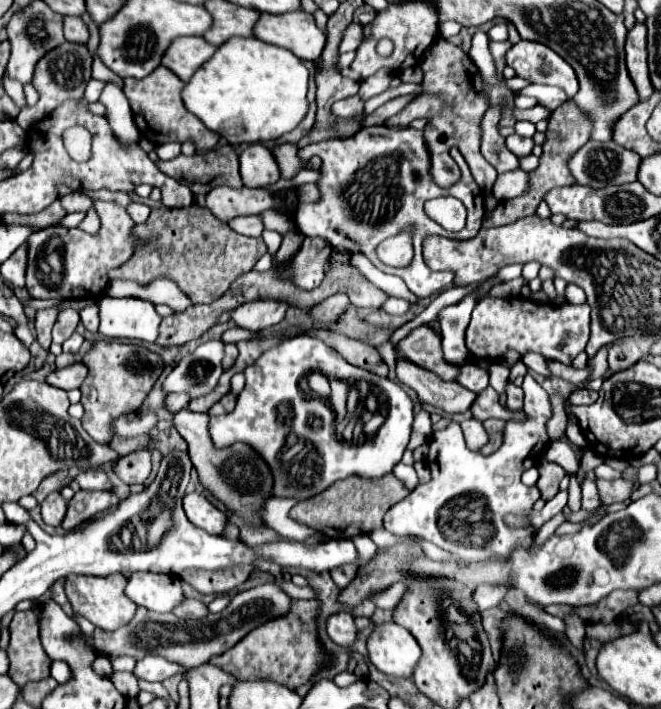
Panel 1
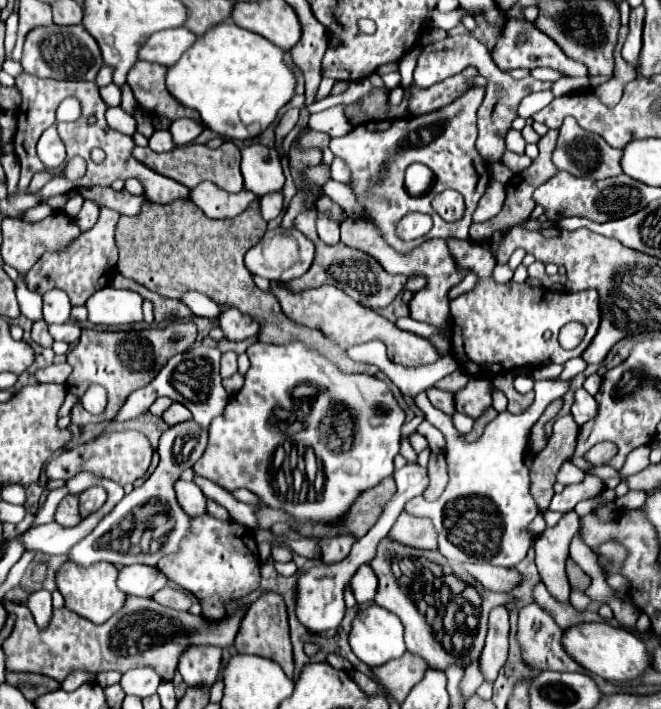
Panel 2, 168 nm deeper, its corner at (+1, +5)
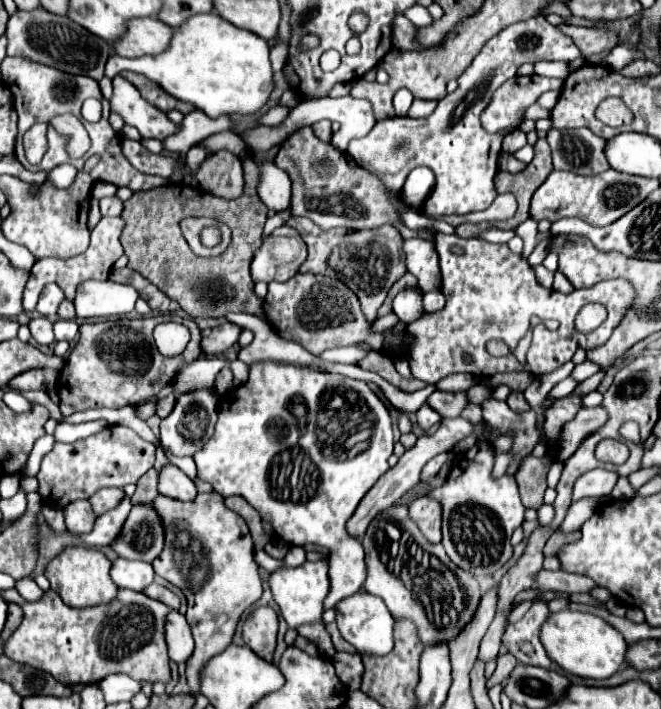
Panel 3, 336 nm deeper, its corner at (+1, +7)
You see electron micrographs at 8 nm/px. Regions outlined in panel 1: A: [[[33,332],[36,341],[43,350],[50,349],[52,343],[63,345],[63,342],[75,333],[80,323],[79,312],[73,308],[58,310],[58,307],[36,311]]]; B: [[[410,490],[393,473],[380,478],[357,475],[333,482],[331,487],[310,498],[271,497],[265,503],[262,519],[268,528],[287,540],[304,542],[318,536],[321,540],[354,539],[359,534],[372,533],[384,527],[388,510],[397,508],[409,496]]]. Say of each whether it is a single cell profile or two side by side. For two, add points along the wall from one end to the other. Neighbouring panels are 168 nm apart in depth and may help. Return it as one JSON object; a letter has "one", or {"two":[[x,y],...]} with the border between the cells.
{"A":{"two":[[59,311],[51,328],[52,342]]},"B":{"two":[[300,501],[290,510],[289,515],[295,520],[302,521],[322,532],[329,539]]}}

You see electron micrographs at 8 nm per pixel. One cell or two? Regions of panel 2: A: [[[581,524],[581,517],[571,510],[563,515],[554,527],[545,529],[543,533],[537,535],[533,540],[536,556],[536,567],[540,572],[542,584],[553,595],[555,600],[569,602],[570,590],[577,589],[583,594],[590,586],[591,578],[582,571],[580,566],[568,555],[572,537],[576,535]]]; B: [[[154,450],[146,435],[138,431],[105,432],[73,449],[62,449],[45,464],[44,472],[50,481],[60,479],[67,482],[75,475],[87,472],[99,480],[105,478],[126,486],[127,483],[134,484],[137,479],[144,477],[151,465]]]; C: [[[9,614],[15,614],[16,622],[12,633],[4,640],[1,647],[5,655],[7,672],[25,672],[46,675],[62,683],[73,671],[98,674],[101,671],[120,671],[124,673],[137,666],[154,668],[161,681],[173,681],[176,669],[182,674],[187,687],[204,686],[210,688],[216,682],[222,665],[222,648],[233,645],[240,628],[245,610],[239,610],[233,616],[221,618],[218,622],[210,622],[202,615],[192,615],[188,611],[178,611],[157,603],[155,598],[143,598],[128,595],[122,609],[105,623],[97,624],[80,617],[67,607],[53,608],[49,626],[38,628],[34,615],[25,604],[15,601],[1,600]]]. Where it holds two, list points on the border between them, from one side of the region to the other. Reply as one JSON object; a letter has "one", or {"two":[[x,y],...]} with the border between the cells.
{"A":{"two":[[569,556],[564,561],[564,569],[571,588]]},"B":"one","C":{"two":[[221,649],[215,645],[192,643],[179,656],[177,668]]}}

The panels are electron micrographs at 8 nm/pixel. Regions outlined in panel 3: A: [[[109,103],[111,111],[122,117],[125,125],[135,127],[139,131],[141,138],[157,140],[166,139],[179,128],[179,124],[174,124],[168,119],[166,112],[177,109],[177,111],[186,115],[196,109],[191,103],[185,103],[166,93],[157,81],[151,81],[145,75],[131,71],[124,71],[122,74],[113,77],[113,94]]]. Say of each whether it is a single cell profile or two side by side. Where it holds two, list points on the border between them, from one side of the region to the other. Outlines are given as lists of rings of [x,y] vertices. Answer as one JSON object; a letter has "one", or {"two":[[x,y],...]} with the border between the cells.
{"A":{"two":[[120,75],[126,78],[144,98],[165,112]]}}

